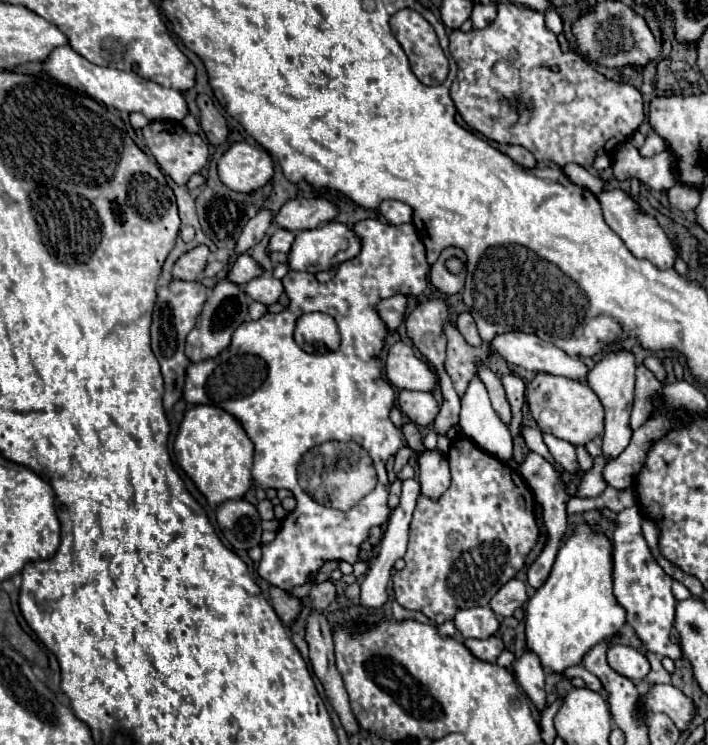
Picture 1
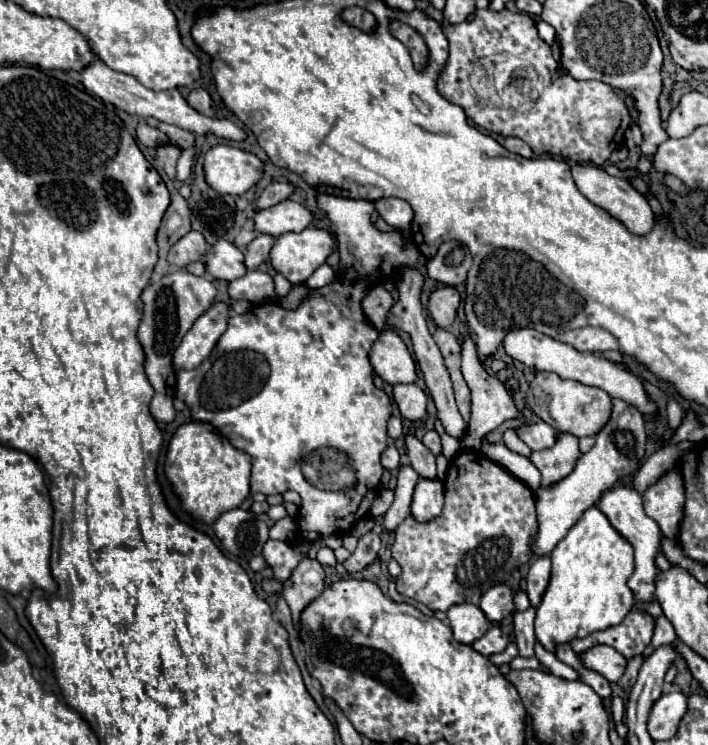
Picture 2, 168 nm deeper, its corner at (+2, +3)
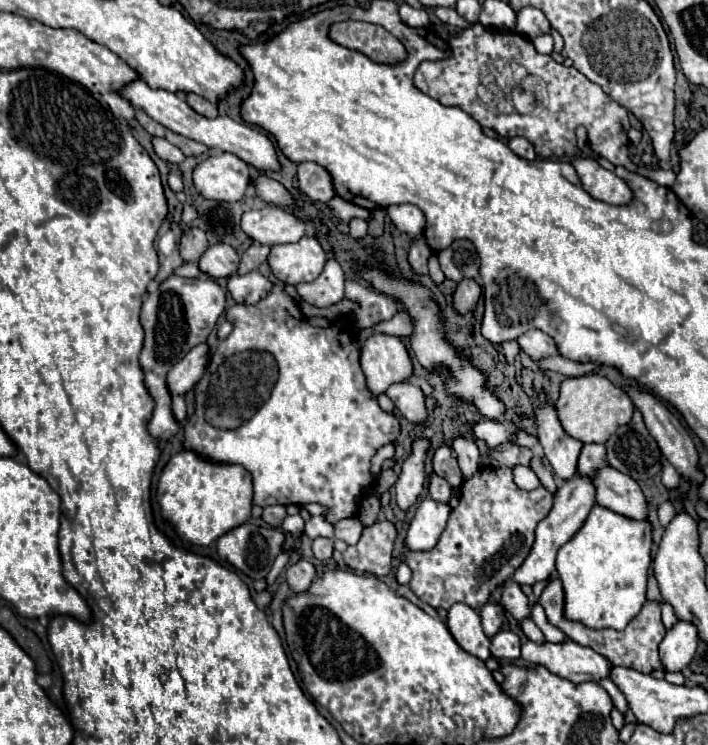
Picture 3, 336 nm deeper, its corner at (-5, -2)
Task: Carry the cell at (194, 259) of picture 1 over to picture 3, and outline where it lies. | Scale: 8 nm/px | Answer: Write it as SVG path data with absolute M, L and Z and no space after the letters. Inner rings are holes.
M186 228L180 240L180 256L184 262L198 262L200 256L208 250L206 234L200 228Z

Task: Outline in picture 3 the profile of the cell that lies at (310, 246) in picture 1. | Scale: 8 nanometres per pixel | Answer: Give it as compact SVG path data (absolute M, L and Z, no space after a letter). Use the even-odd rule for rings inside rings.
M304 236L296 244L272 246L268 264L272 268L272 274L284 284L312 282L324 270L326 252L318 238Z

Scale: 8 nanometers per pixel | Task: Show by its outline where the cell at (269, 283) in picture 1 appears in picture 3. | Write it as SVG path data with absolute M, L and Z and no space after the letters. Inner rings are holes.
M248 272L244 276L236 274L228 278L228 292L238 304L256 304L266 298L272 290L272 282L264 278L260 272Z

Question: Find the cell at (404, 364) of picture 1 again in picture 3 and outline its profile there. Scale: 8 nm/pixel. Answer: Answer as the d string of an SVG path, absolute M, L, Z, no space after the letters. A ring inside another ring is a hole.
M374 334L362 344L362 370L372 394L382 394L390 384L406 382L414 368L406 346L400 338L388 334Z

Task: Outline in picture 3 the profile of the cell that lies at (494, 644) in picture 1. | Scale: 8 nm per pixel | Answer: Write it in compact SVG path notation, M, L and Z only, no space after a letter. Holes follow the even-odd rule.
M500 630L496 636L492 636L490 652L498 660L516 660L520 658L520 638L514 632Z

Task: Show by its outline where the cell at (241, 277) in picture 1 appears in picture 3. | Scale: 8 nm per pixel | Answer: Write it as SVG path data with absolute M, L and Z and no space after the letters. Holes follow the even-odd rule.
M214 244L204 252L198 266L212 278L230 278L240 266L240 256L228 244Z

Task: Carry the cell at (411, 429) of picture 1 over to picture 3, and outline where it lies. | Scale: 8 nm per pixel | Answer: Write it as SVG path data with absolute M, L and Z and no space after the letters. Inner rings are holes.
M432 472L430 486L428 486L430 498L434 498L438 502L448 502L450 500L450 492L452 492L452 486L444 478L440 478L436 472Z

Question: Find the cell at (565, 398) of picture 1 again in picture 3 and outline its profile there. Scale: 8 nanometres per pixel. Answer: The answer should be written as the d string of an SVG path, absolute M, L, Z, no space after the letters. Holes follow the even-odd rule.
M590 374L590 376L580 376L580 378L566 378L560 384L558 398L554 402L558 420L562 428L576 440L580 442L598 442L604 444L618 426L628 424L634 412L634 406L626 392L618 386L614 386L608 378L600 374Z

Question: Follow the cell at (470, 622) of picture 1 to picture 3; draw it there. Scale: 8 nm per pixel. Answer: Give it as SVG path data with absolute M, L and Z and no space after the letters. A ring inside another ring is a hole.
M454 604L448 610L446 620L448 630L452 632L454 640L472 656L480 660L488 660L490 654L490 638L484 634L480 614L466 604Z

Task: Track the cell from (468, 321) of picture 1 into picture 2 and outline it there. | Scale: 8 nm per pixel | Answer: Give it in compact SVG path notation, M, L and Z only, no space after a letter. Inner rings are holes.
M473 335L465 337L465 343L463 343L463 377L471 389L471 421L469 421L469 427L467 427L467 433L465 437L461 439L461 449L463 451L479 451L481 449L481 439L485 433L497 429L503 421L507 419L515 419L517 417L517 407L511 399L511 393L507 391L505 383L499 381L497 377L489 375L485 371L485 367L479 363L479 357L477 357L477 351L475 351L475 341L473 341Z

